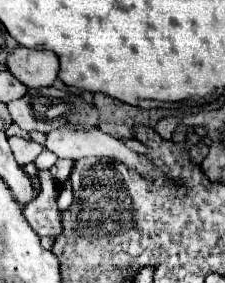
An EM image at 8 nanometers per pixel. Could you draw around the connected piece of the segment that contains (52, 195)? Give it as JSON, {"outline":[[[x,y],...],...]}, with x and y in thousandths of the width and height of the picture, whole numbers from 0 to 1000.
{"outline":[[[173,604],[173,640],[182,675],[164,703],[102,739],[102,753],[164,830],[253,837],[262,823],[280,823],[280,788],[271,788],[271,746],[253,731],[244,633],[227,625],[218,604]]]}

